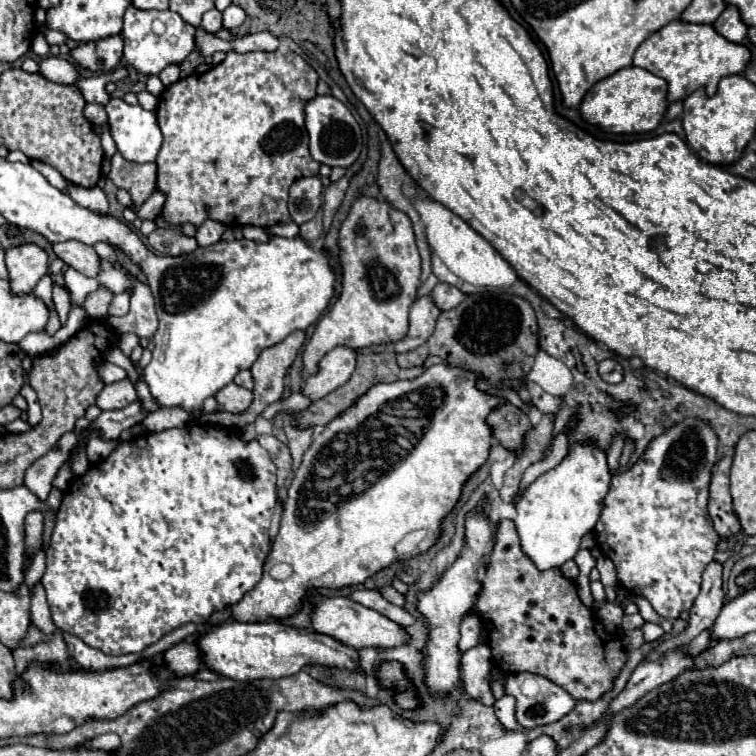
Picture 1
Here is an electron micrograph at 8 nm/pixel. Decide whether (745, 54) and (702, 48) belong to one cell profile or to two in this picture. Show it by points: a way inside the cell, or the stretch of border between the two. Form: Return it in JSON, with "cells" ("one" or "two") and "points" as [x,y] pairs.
{"cells":"one","points":[[724,52]]}

